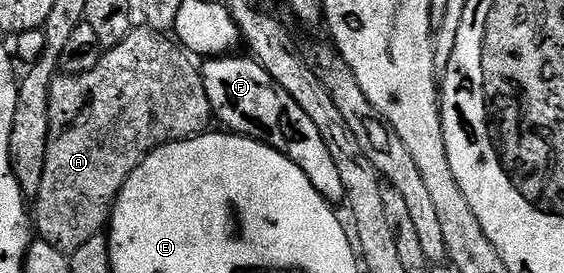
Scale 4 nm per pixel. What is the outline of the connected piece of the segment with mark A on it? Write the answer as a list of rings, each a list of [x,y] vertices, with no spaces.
[[[132,28],[121,44],[103,53],[97,68],[89,68],[84,74],[56,76],[49,92],[51,127],[45,152],[45,176],[41,176],[39,195],[33,200],[33,226],[42,242],[53,244],[53,248],[68,256],[75,254],[81,244],[104,233],[125,180],[129,180],[146,154],[170,142],[183,142],[208,133],[207,125],[213,122],[211,105],[205,96],[200,67],[191,61],[192,55],[166,33]]]

